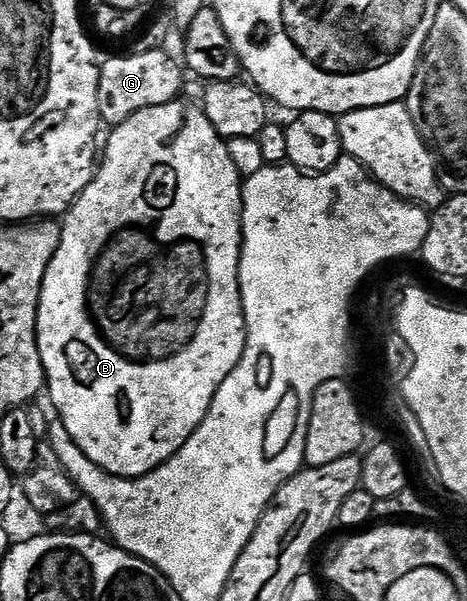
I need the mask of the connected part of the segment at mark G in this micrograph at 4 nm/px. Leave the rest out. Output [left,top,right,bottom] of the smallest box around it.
[97,51,183,126]

